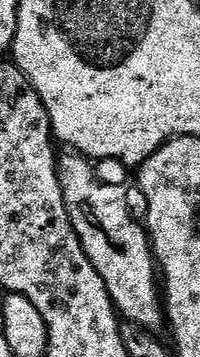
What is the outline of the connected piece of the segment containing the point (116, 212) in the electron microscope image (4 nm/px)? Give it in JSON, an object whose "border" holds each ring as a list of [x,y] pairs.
{"border":[[[73,151],[63,152],[58,158],[58,178],[72,227],[92,267],[100,271],[100,279],[104,279],[104,287],[108,287],[115,310],[131,325],[161,330],[164,301],[160,296],[160,277],[150,250],[150,238],[145,228],[134,222],[125,191],[118,185],[101,181],[94,168],[96,165],[91,158]]]}

